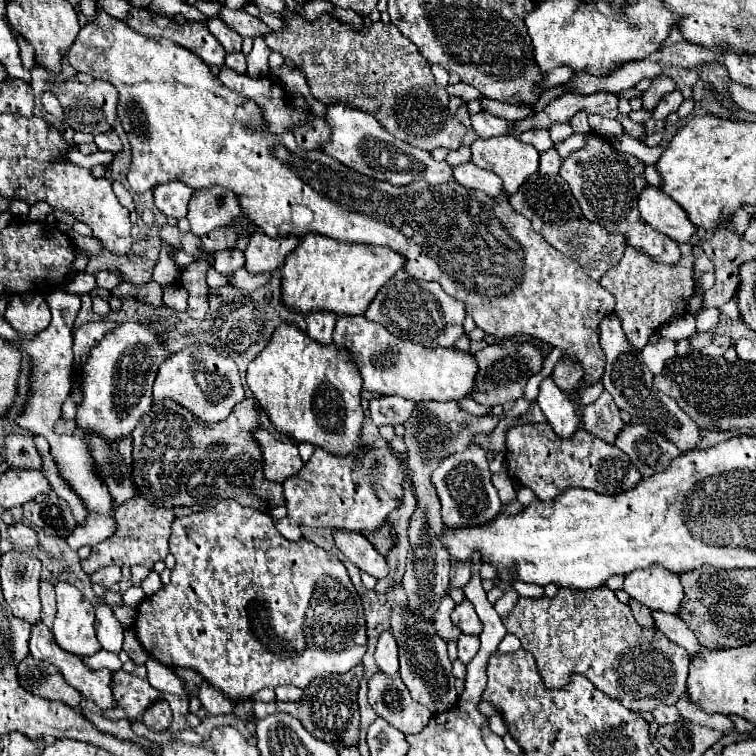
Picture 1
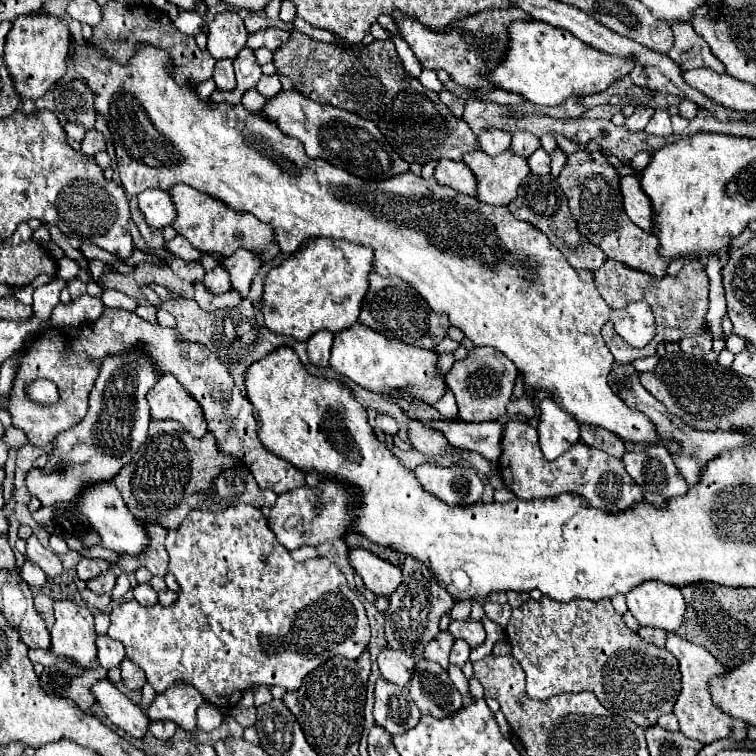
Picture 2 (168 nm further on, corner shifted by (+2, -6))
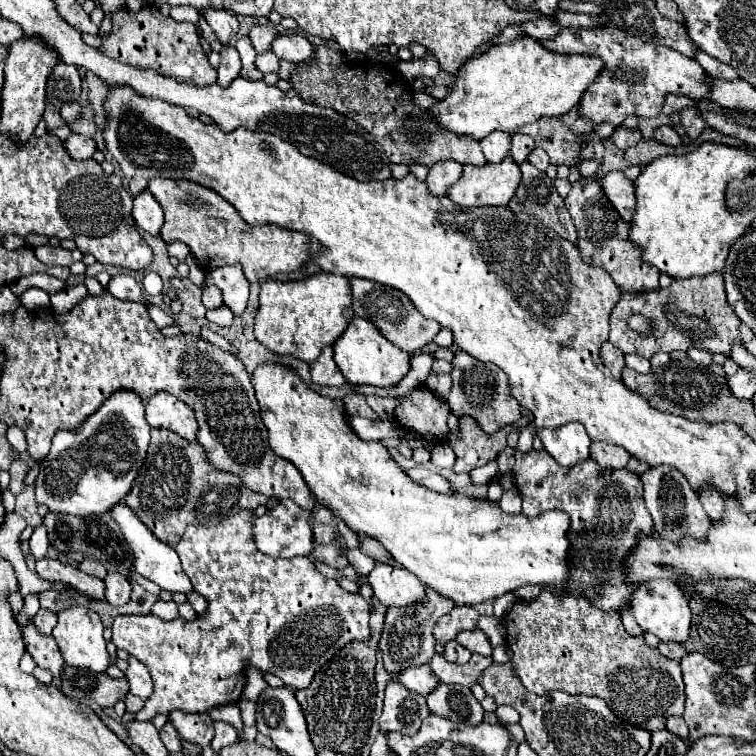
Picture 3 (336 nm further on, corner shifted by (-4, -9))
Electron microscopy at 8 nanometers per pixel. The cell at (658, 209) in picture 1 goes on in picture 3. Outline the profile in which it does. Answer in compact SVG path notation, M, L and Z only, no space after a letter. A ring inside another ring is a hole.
M614 171L614 173L606 173L604 177L600 177L600 185L602 185L602 193L612 203L612 207L620 213L620 217L626 223L630 223L630 217L634 215L634 203L636 203L634 183L626 179L622 171Z

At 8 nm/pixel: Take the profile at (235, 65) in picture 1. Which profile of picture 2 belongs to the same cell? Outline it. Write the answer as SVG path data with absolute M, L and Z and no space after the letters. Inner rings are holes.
M228 58L218 60L212 78L214 78L214 82L220 90L232 92L236 88L236 74L234 74L234 68L232 68L232 60L228 60Z

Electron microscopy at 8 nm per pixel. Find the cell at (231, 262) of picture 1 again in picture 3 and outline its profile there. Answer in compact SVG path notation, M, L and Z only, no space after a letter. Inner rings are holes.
M208 283L202 291L202 303L206 309L216 309L222 305L222 295L218 291L218 287L214 287L212 283Z

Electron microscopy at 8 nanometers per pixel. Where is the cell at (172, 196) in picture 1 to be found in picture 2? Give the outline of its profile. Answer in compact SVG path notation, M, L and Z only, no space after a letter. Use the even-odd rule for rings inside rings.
M144 190L138 194L138 206L150 228L164 228L176 220L172 196L162 190Z

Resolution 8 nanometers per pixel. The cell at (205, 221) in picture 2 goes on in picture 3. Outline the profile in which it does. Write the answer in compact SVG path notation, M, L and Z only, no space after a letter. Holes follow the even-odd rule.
M156 177L150 181L148 191L164 209L164 223L160 229L164 243L186 243L204 271L240 263L246 279L256 283L276 273L292 273L306 267L322 249L314 237L306 237L298 231L288 231L278 225L248 225L222 195L194 181L170 181Z

